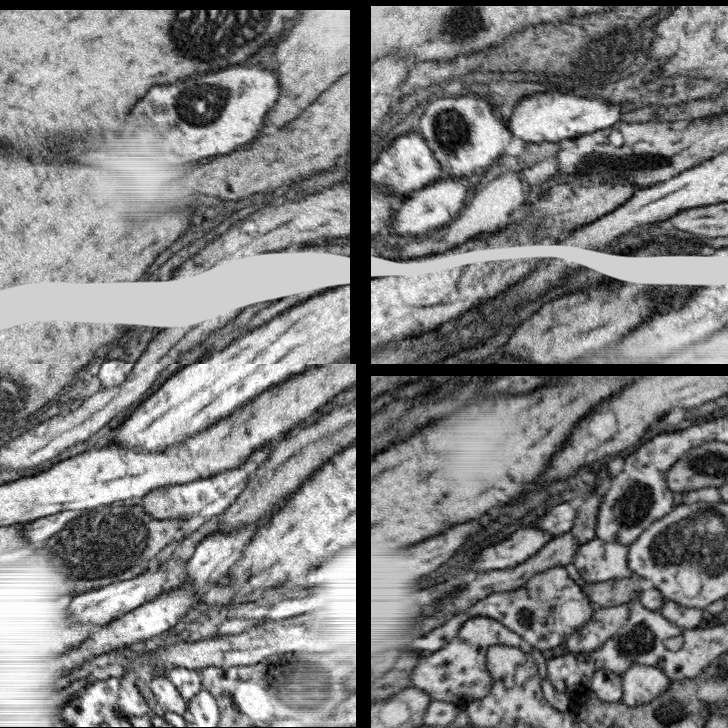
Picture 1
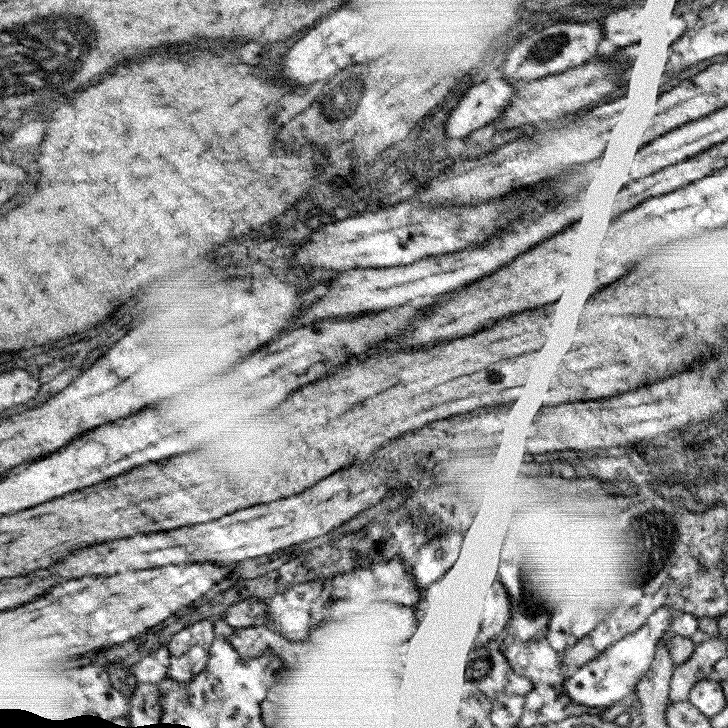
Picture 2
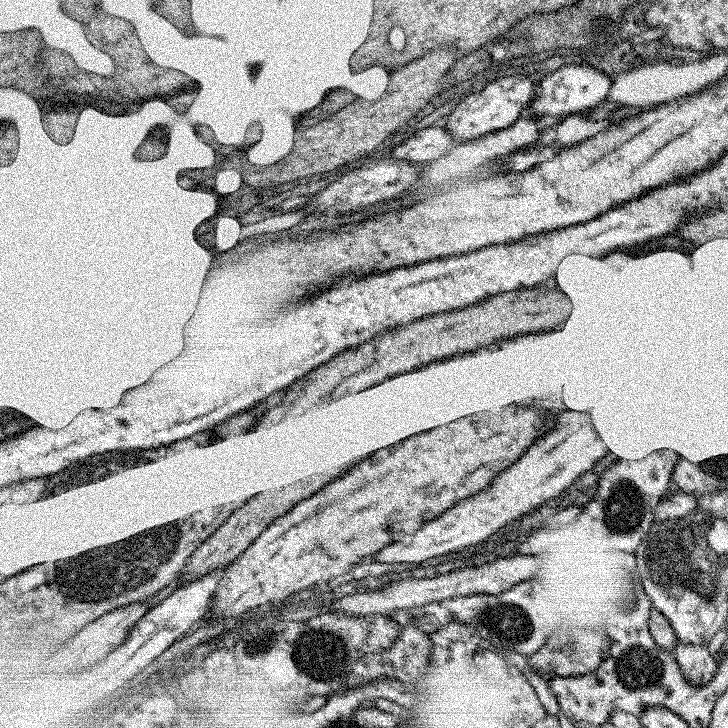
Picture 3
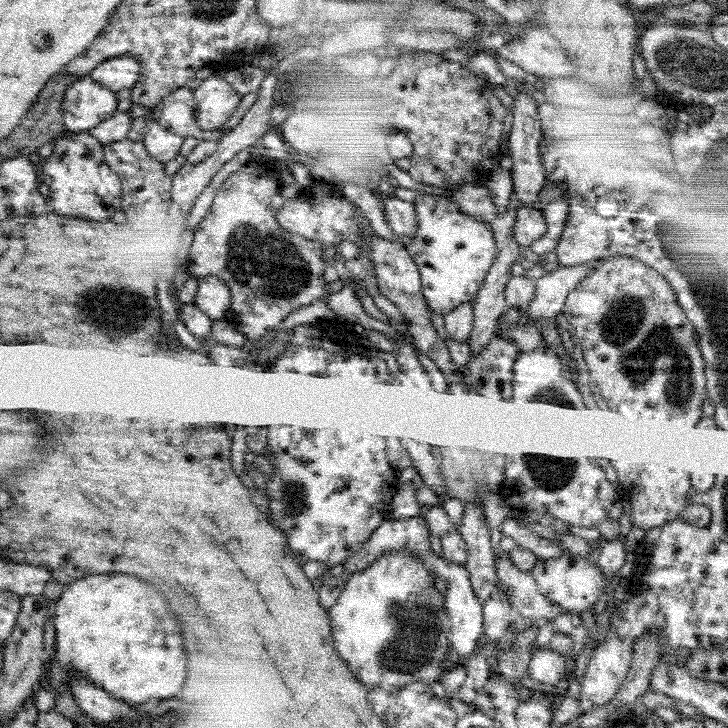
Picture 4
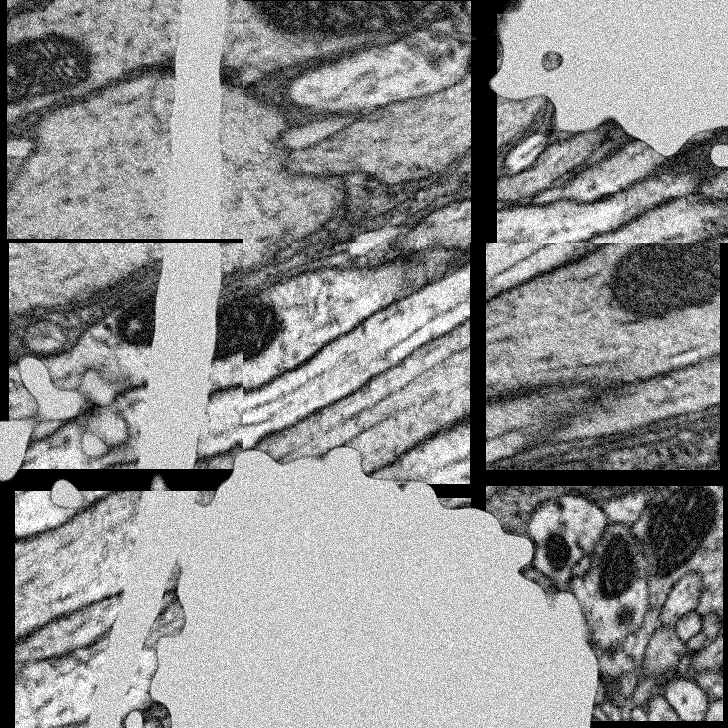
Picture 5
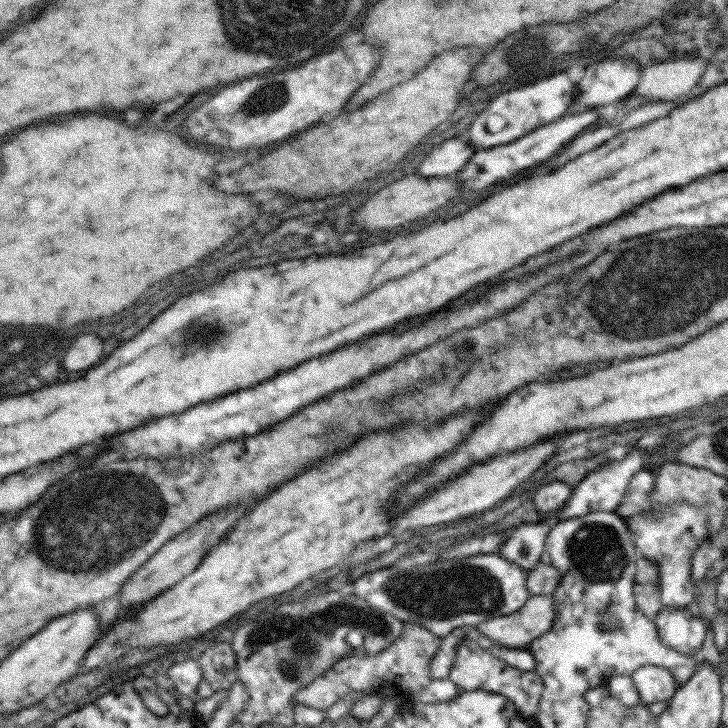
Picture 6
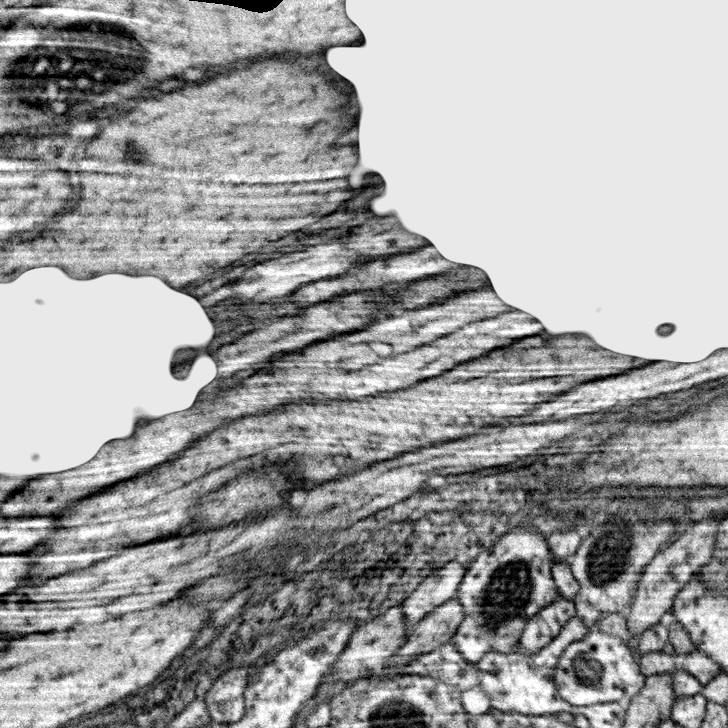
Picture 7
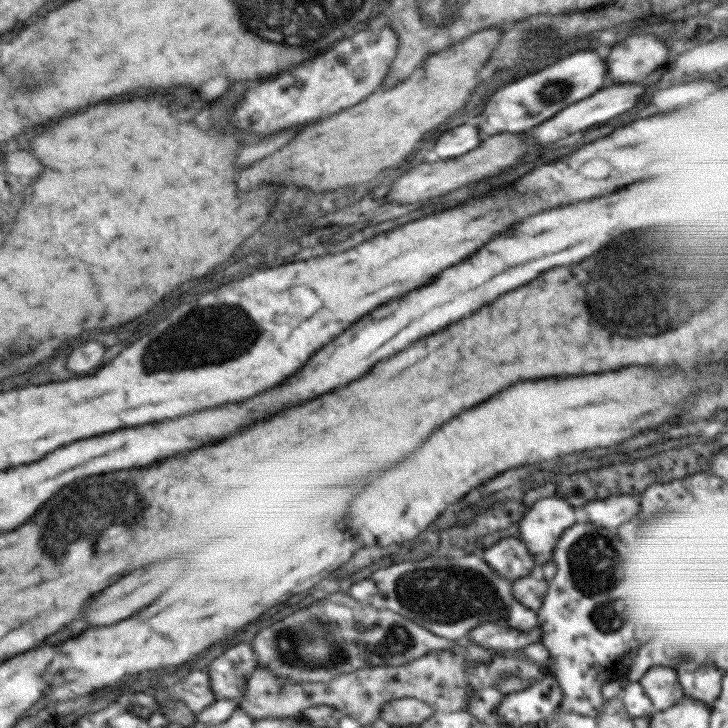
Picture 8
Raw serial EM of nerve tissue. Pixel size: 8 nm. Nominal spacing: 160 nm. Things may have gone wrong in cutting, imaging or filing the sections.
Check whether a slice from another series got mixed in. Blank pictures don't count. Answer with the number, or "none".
4

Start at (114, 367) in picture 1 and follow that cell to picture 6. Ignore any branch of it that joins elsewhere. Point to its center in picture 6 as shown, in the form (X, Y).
(88, 349)

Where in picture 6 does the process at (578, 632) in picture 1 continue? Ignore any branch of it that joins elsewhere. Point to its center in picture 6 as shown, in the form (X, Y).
(518, 629)

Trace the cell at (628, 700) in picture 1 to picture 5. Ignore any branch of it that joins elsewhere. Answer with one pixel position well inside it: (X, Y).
(691, 703)

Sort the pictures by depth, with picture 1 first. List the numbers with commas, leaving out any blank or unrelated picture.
1, 3, 6, 8, 5, 2, 7

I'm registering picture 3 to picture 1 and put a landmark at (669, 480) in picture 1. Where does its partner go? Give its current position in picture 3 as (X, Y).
(663, 480)

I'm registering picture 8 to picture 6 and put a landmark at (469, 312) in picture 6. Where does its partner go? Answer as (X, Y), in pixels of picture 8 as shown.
(470, 293)

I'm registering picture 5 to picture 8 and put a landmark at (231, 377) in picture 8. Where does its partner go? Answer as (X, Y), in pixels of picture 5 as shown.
(246, 381)

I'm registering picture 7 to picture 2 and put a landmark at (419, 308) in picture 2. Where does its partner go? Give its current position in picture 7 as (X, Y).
(429, 313)

